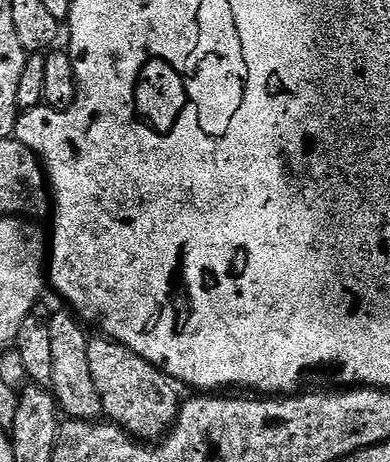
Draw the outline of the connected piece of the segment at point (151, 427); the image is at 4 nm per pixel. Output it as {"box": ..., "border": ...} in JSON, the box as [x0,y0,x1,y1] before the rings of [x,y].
{"box":[87,337,179,441],"border":[[[108,337],[90,338],[87,365],[91,365],[91,381],[95,399],[105,410],[104,418],[117,424],[138,441],[157,441],[173,430],[179,410],[178,388],[165,372],[151,365],[137,353],[131,353],[122,343]]]}

